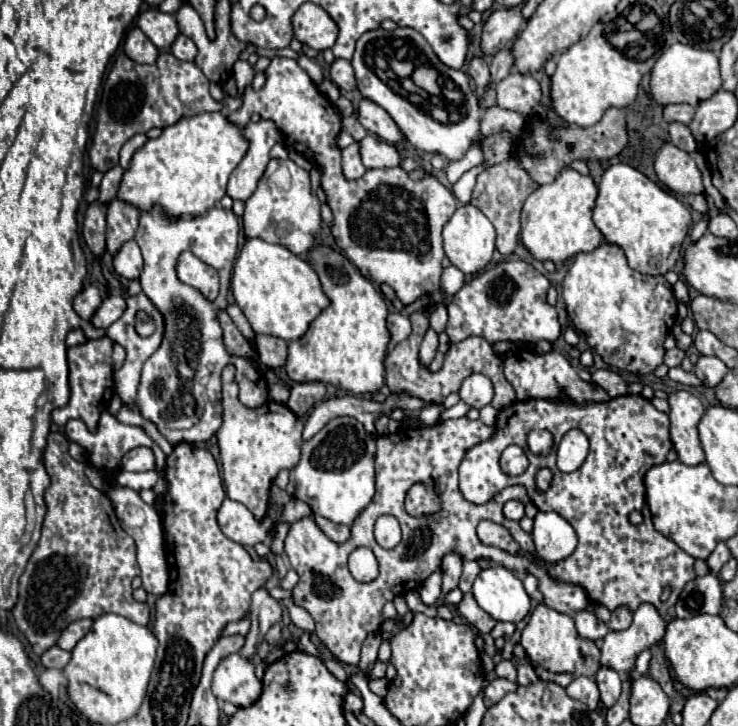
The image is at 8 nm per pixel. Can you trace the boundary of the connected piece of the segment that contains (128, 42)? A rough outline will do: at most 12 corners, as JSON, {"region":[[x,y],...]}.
{"region":[[127,31],[123,49],[137,63],[155,63],[159,49],[139,31]]}

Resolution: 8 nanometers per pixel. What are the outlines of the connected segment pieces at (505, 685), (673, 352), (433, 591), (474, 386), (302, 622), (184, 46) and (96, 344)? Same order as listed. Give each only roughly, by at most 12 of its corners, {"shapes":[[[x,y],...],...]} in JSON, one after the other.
{"shapes":[[[495,679],[485,687],[485,707],[493,707],[517,683]],[[679,347],[665,351],[665,365],[681,365],[685,353]],[[435,571],[419,587],[425,605],[441,599],[441,571]],[[473,373],[459,395],[469,407],[481,409],[493,399],[491,379]],[[297,605],[289,607],[289,617],[299,629],[315,631],[311,615]],[[177,35],[171,53],[193,61],[197,47],[189,37]],[[109,337],[67,351],[71,399],[51,413],[63,427],[97,429],[113,385]]]}

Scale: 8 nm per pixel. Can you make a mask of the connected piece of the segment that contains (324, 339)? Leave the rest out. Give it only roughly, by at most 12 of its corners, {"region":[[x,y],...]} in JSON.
{"region":[[327,243],[305,259],[329,307],[289,343],[295,383],[385,383],[385,297]]}

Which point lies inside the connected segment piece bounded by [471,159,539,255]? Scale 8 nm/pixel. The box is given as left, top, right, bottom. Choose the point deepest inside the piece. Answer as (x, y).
(500, 191)

